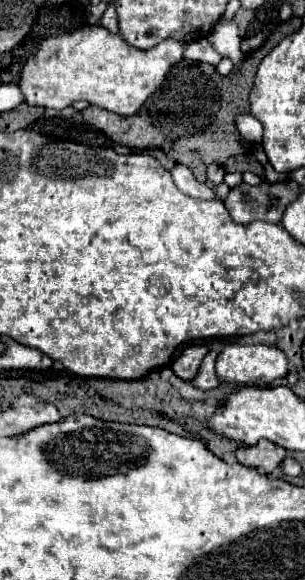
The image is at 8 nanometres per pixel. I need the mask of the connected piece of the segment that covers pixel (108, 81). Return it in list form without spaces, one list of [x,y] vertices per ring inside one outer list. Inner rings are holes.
[[[82,26],[74,32],[46,38],[40,44],[38,52],[26,60],[18,86],[20,86],[20,92],[28,106],[64,110],[66,106],[70,106],[78,100],[86,100],[88,104],[102,106],[108,112],[114,112],[120,116],[132,116],[146,102],[146,98],[158,90],[166,72],[170,70],[170,66],[174,62],[182,60],[182,54],[184,54],[184,46],[178,40],[162,40],[158,46],[154,46],[150,50],[138,50],[138,48],[126,44],[118,34],[110,34],[108,30],[104,30],[100,26]]]

